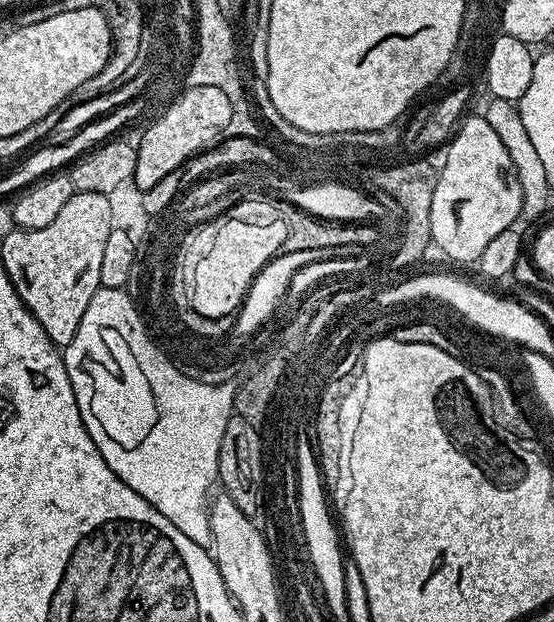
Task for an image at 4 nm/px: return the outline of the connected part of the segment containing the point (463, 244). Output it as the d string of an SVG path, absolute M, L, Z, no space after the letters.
M482 114L470 115L460 122L441 159L443 168L433 189L431 242L449 258L474 264L497 233L516 226L515 218L524 214L524 199L509 150Z

